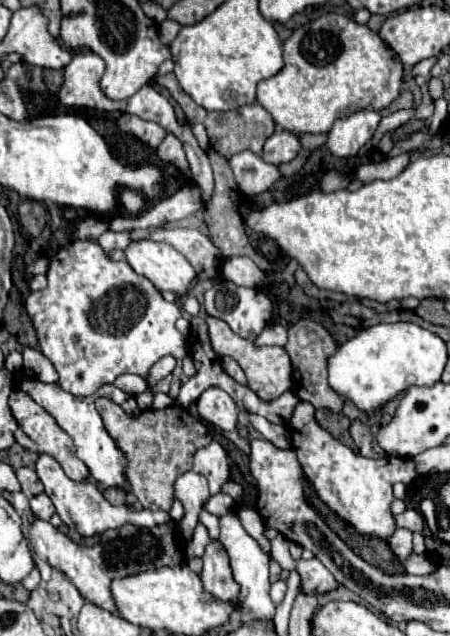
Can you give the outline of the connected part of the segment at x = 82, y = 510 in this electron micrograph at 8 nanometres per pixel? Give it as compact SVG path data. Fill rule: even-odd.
M39 455L37 459L37 475L39 479L43 481L45 485L45 493L51 497L53 505L57 507L57 513L61 517L61 521L79 531L79 535L83 537L91 537L91 535L97 535L97 533L103 533L105 529L115 529L115 527L121 527L125 523L133 523L137 527L153 527L153 525L161 525L161 523L169 523L171 517L169 513L165 511L149 511L149 509L143 509L143 511L131 511L127 505L111 505L103 493L99 491L97 485L93 485L91 481L71 481L65 471L61 469L61 465L51 457L51 455Z

